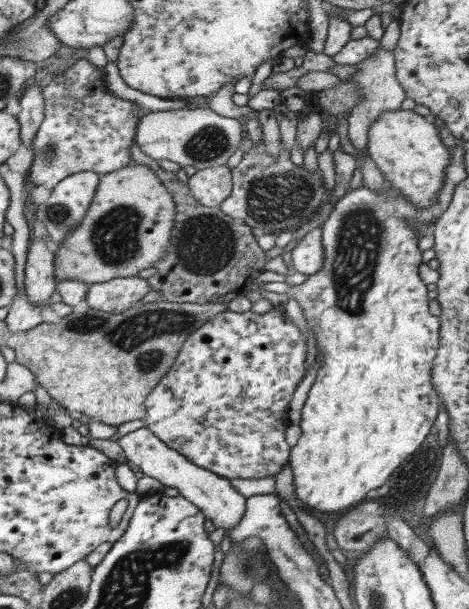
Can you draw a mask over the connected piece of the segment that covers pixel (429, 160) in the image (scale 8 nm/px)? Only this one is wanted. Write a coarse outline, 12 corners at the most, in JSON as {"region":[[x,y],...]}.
{"region":[[413,110],[378,115],[366,151],[416,210],[434,204],[451,154]]}

